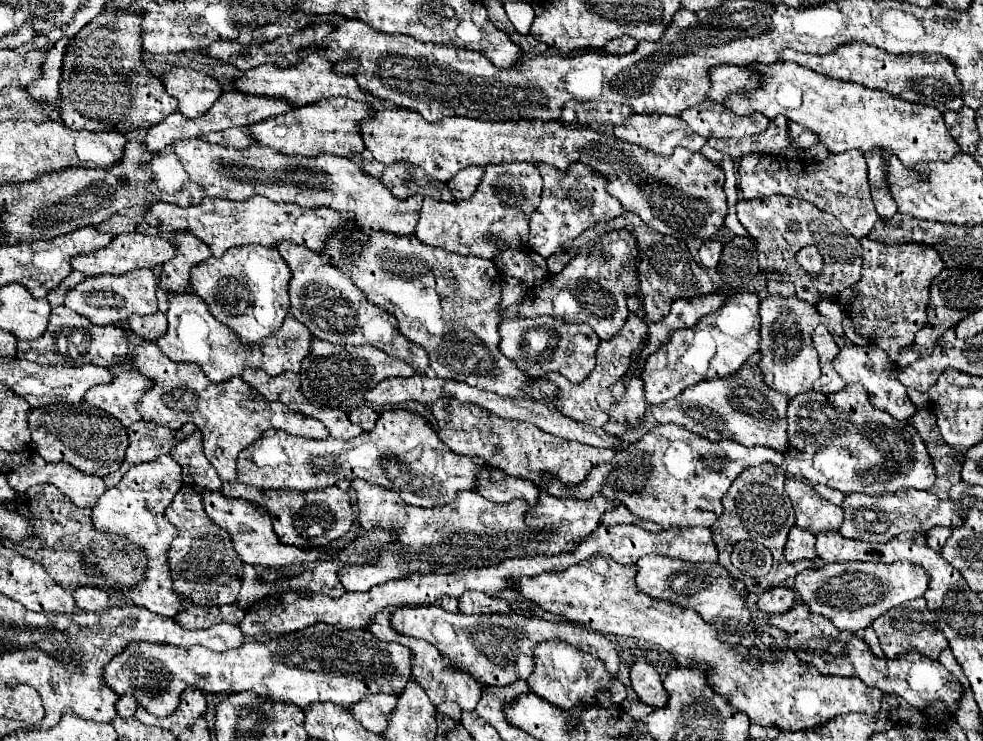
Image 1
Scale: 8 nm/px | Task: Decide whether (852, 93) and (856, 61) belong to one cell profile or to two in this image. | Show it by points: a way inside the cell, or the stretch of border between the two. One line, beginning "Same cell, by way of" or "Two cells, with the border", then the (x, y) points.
Two cells, with the border (801, 65), (819, 74), (824, 74), (829, 78), (856, 82), (861, 86), (865, 86), (865, 88), (880, 90), (882, 93), (887, 93), (906, 101)

